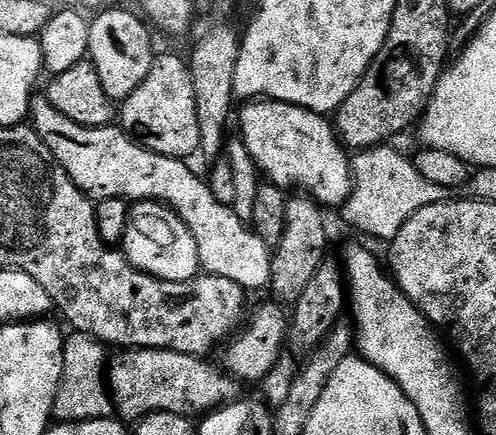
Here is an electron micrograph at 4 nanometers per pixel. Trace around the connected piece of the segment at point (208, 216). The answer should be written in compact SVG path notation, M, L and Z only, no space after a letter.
M37 96L29 103L31 125L33 131L45 141L47 148L55 156L55 160L65 169L67 176L76 184L84 194L94 200L103 198L124 198L130 203L134 202L163 202L166 206L177 211L181 219L189 226L193 239L197 242L198 267L206 274L221 276L232 280L248 291L255 288L263 289L270 285L270 272L272 270L272 251L256 235L256 233L239 216L233 214L226 203L221 203L209 191L209 186L189 167L188 161L171 156L163 156L151 152L147 148L138 146L124 130L110 124L99 128L87 128L75 124L75 120L67 120L51 103L48 97Z

